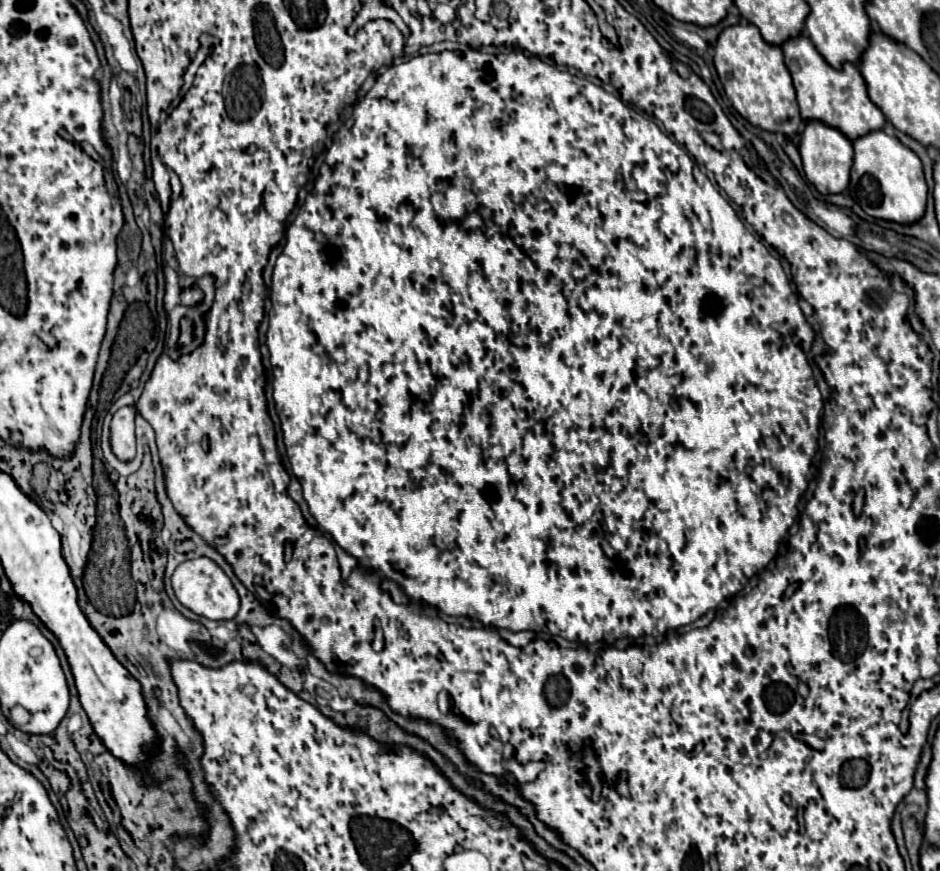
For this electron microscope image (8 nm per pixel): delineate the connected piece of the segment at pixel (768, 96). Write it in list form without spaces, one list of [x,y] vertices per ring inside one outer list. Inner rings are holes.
[[[747,21],[723,29],[715,45],[715,69],[723,83],[723,89],[731,105],[747,119],[753,127],[793,135],[797,133],[801,121],[799,105],[795,99],[795,89],[791,83],[791,73],[783,63],[783,51],[777,45],[763,41],[759,29]]]

